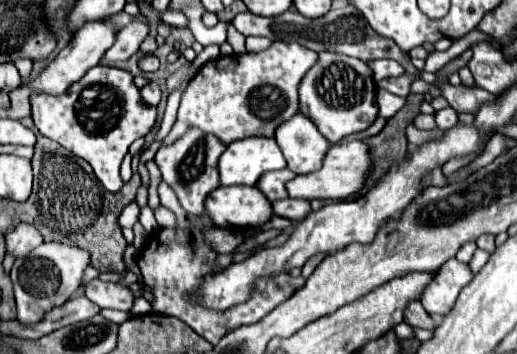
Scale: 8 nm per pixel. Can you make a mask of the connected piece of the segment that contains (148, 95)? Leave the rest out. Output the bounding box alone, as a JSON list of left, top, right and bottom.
[141,83,161,107]

